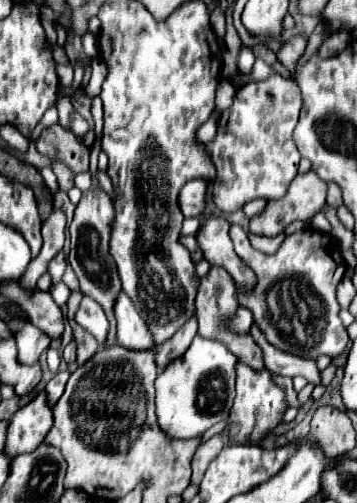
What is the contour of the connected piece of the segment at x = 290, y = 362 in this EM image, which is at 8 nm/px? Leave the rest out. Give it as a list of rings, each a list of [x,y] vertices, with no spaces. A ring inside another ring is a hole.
[[[252,327],[252,337],[254,341],[260,345],[260,349],[264,351],[264,363],[266,369],[274,375],[286,375],[286,377],[296,377],[302,375],[306,377],[310,383],[320,385],[320,369],[316,365],[314,359],[308,357],[298,357],[298,355],[288,355],[286,351],[280,351],[276,347],[272,347],[266,339],[266,335],[260,331],[260,327]]]

